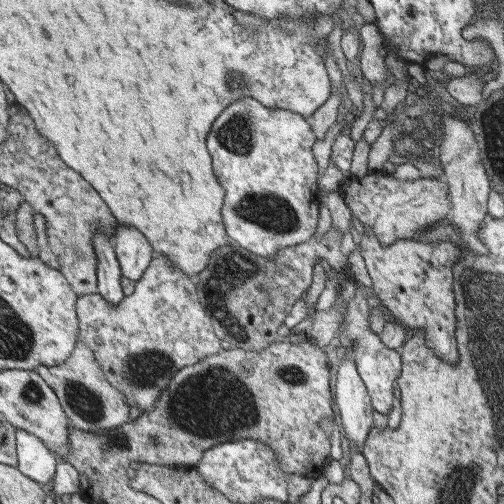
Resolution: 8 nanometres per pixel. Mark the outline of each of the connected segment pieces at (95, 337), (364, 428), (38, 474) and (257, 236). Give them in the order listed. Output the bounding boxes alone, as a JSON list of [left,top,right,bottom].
[[76,254,221,412],[335,351,375,451],[14,429,57,485],[207,98,318,259]]

